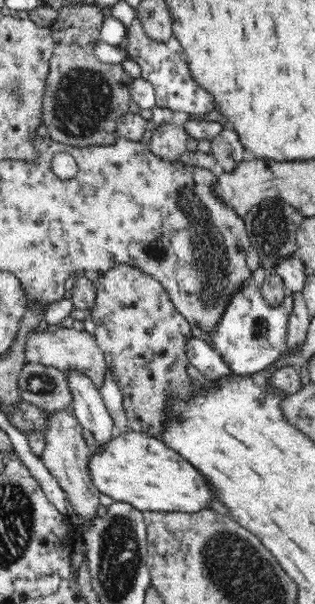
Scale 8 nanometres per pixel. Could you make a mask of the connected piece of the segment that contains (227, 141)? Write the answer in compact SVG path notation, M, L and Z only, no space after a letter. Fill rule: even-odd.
M227 127L211 141L211 151L218 159L218 168L231 171L239 161L245 159L246 149L241 143L239 134Z

